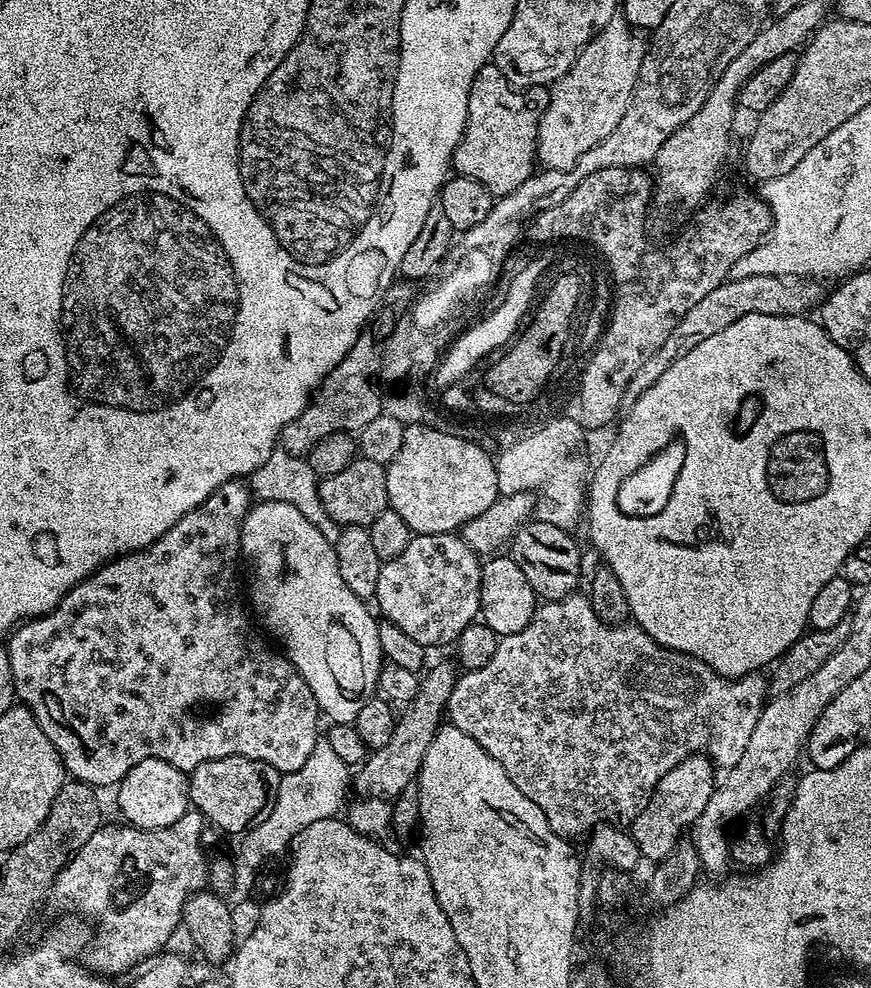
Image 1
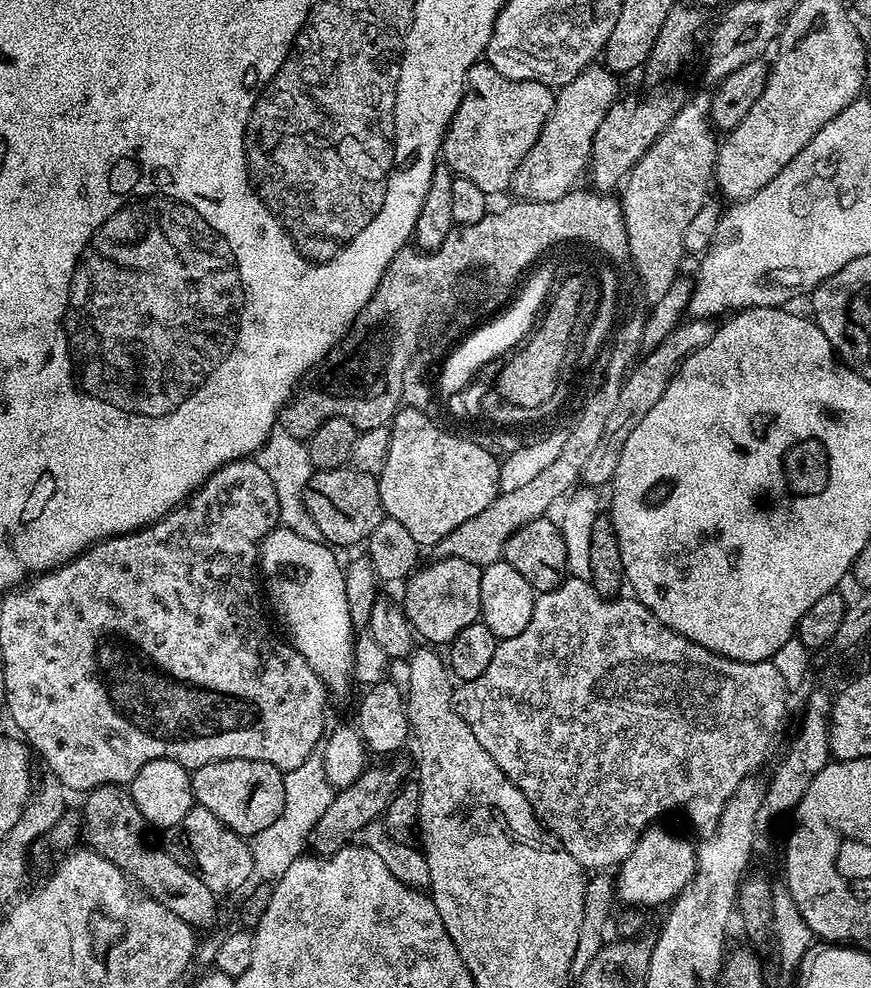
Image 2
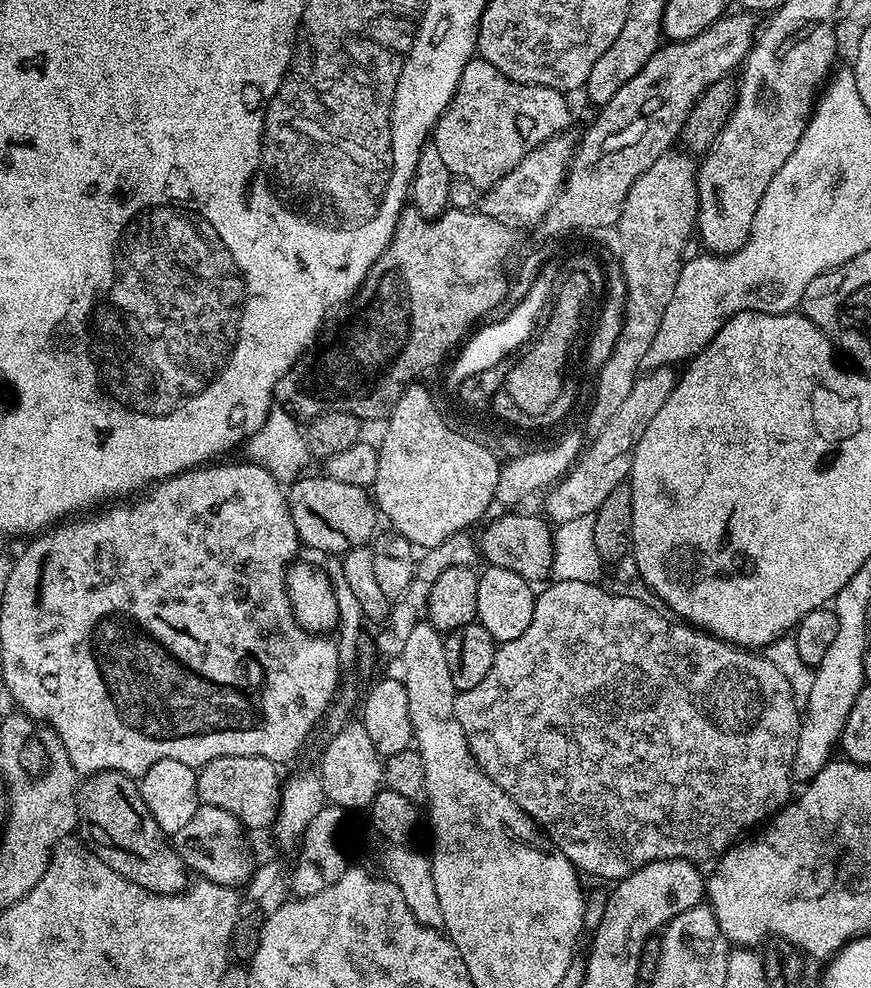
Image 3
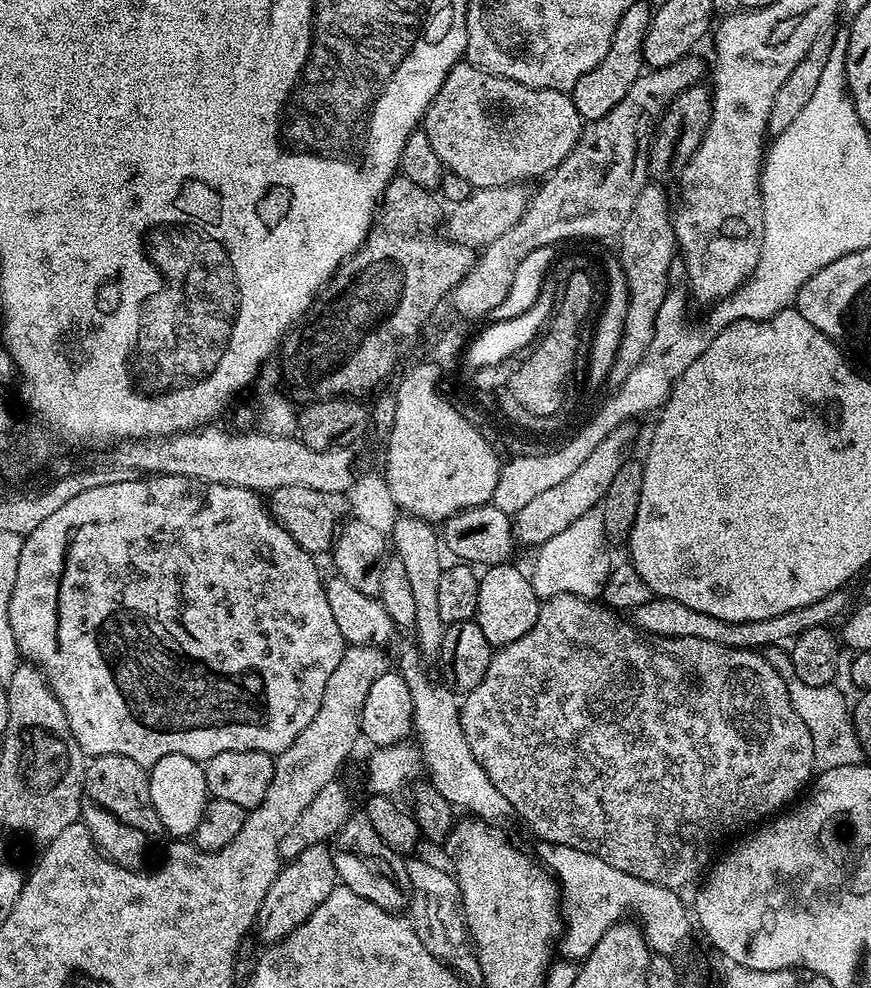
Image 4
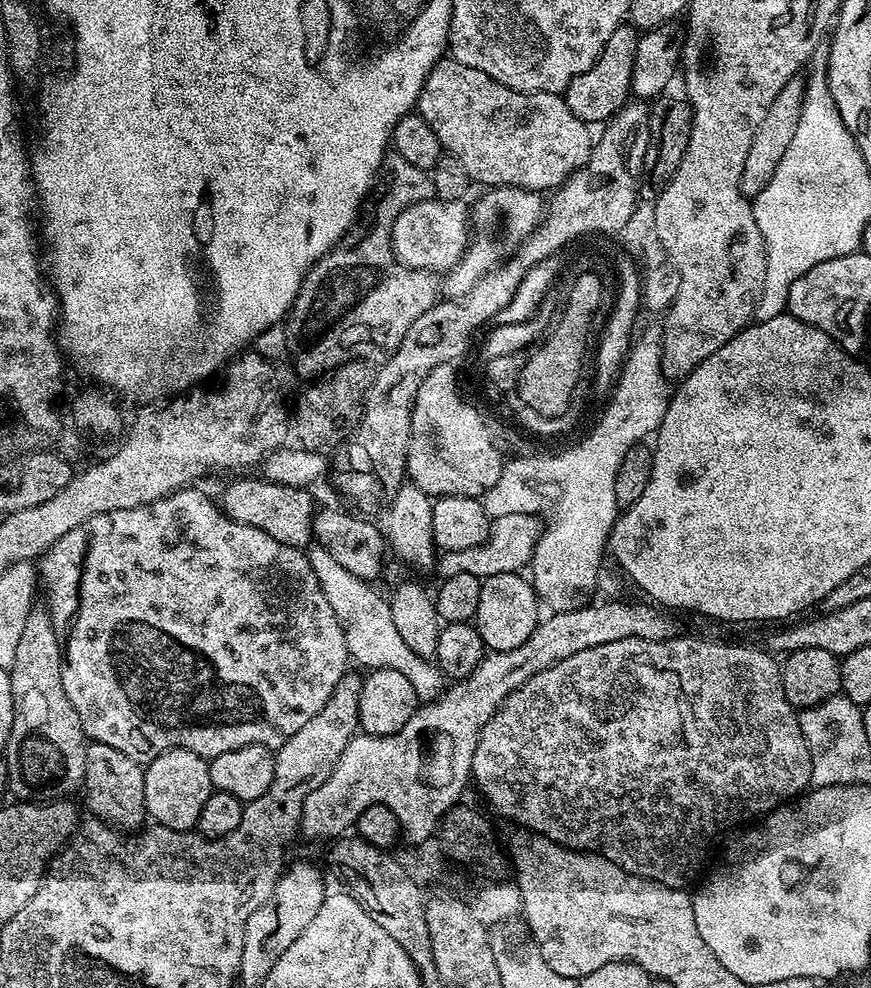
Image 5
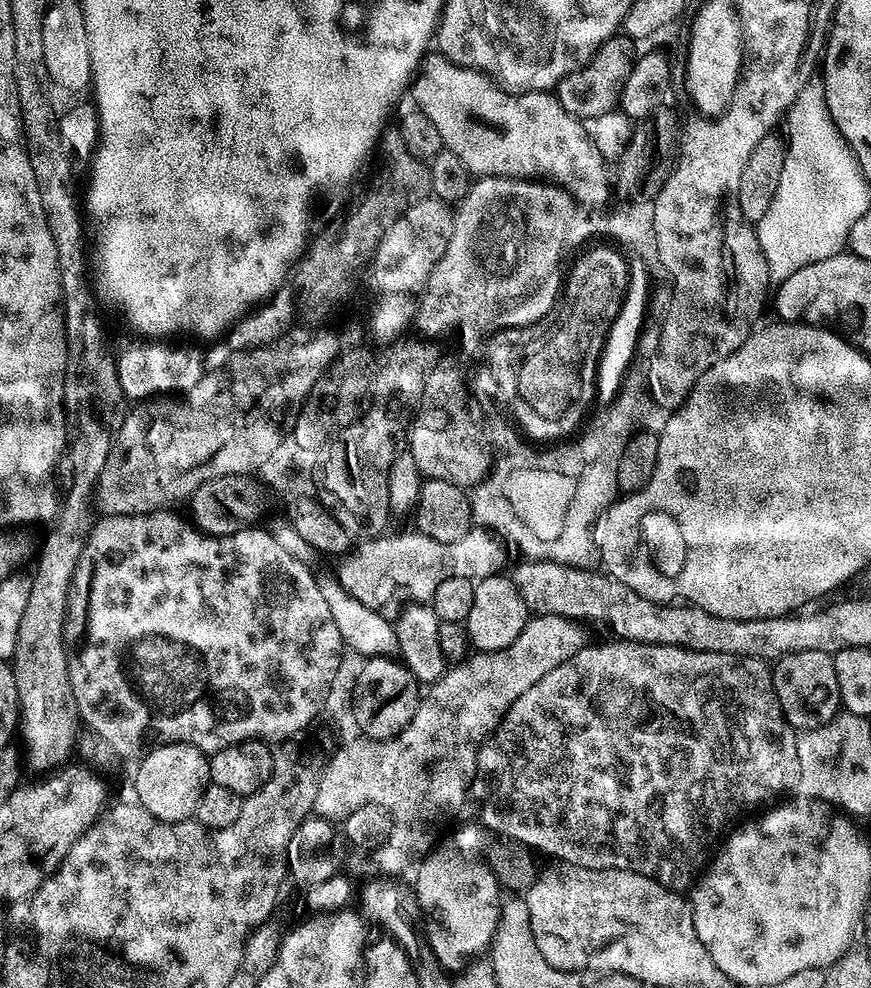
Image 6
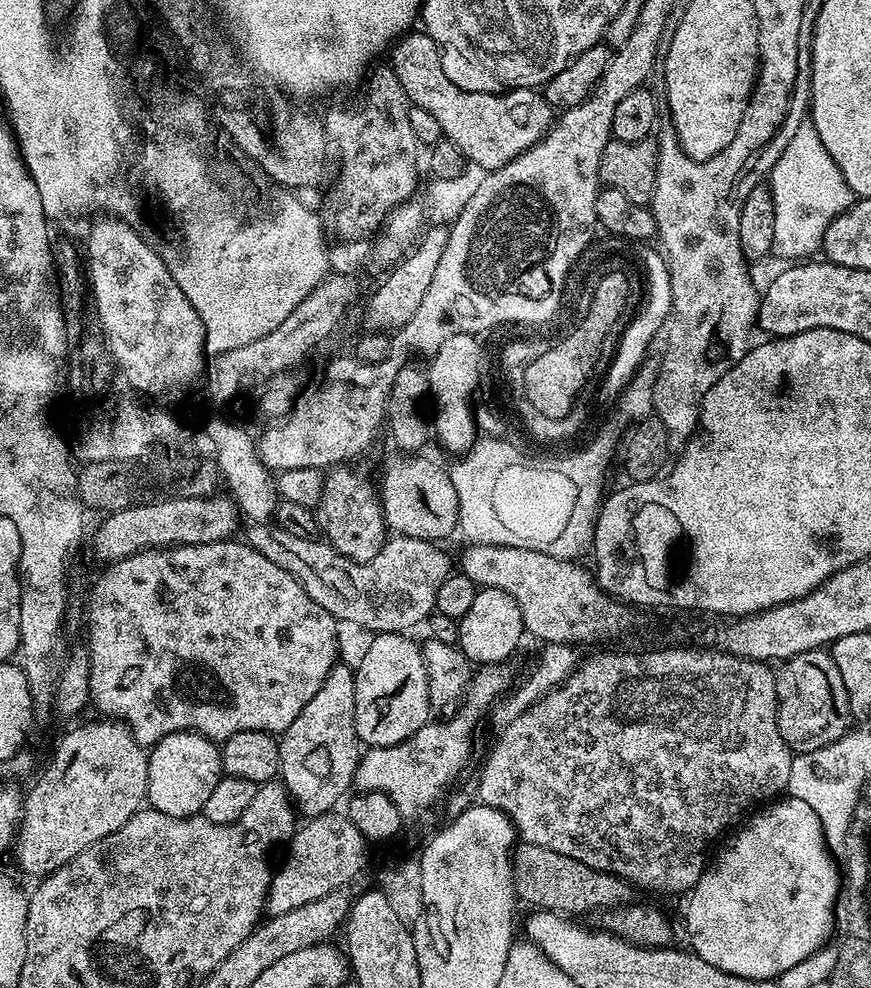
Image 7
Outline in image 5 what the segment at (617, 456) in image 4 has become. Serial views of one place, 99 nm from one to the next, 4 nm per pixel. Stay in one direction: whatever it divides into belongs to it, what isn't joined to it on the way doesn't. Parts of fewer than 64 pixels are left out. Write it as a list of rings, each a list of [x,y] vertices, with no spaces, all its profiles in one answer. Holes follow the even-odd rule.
[[[502,514],[491,521],[484,543],[470,546],[470,550],[443,553],[438,560],[439,575],[446,577],[454,574],[474,574],[483,578],[494,574],[520,572],[524,570],[524,567],[527,569],[533,563],[541,535],[542,520],[539,515]]]

